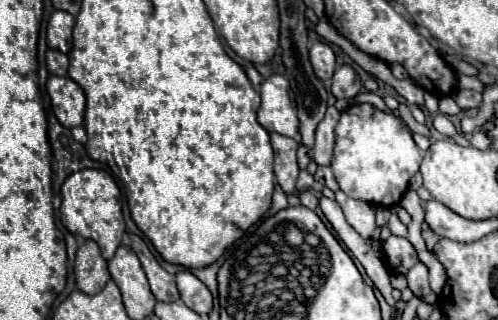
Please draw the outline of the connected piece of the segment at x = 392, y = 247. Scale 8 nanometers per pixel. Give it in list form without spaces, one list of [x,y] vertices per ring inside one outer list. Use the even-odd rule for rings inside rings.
[[[390,235],[384,243],[384,253],[386,253],[386,259],[388,259],[388,265],[396,271],[396,273],[406,273],[416,261],[418,261],[418,253],[416,249],[412,247],[412,243],[404,237],[396,237],[396,235]]]

